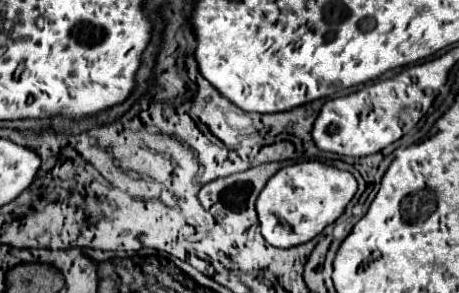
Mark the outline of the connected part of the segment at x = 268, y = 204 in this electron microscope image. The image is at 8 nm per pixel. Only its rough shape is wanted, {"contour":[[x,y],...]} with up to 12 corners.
{"contour":[[324,162],[280,168],[256,198],[264,240],[292,248],[340,218],[356,188]]}

